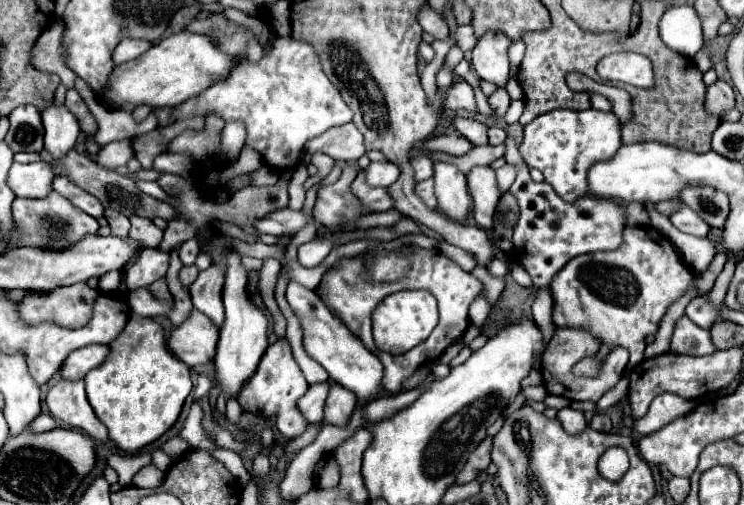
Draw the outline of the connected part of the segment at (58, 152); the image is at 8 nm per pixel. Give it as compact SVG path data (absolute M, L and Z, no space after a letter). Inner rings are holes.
M54 101L48 103L40 115L44 123L44 149L54 159L60 159L74 147L80 135L78 119L68 111L66 105L56 105Z

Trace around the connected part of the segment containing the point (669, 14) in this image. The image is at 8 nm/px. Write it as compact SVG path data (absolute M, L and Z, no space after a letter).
M670 7L660 19L660 37L676 53L694 59L702 49L702 31L694 31L692 7Z

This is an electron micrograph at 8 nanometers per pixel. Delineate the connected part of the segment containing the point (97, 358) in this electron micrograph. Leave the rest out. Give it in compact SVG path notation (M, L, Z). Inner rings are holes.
M88 345L82 349L76 349L66 357L66 361L60 367L62 379L68 381L80 381L86 377L86 373L94 367L98 367L108 355L108 345Z

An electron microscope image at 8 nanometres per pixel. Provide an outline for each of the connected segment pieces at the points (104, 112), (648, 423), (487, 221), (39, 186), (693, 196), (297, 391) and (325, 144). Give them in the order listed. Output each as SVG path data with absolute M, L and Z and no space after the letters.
M78 79L74 89L82 95L82 99L86 101L90 113L96 117L96 121L100 125L98 133L92 137L100 147L104 147L110 141L132 139L132 137L148 133L158 126L157 119L152 112L142 123L136 124L126 111L110 111L110 109L106 109L98 101L98 97L92 93L92 89L86 85L86 81L82 81L82 79Z
M660 393L652 401L648 415L634 423L634 429L640 435L650 435L650 433L662 429L664 425L668 425L670 421L688 415L694 407L696 407L694 401L686 401L674 393Z
M472 167L472 171L466 177L474 201L474 221L478 227L490 229L496 203L502 195L502 191L496 185L496 175L490 167Z
M14 163L8 173L8 185L16 193L16 197L30 197L40 199L52 191L54 173L48 163Z
M688 185L682 189L680 199L684 205L688 205L692 211L696 211L710 227L722 229L726 215L728 215L728 195L708 187L708 185Z
M278 339L262 355L254 377L240 391L238 403L246 413L252 413L252 415L262 417L262 419L272 419L276 429L286 439L292 439L292 437L302 435L306 425L308 425L308 421L304 419L304 415L298 409L298 399L306 391L308 391L308 383L306 383L306 379L304 379L304 375L302 375L302 371L298 367L298 363L292 357L288 339Z
M346 123L346 125L340 125L340 127L330 127L320 137L308 141L306 149L302 153L304 165L310 163L310 155L314 151L324 151L332 159L356 161L358 157L362 157L366 153L366 147L364 147L362 133L352 123Z

